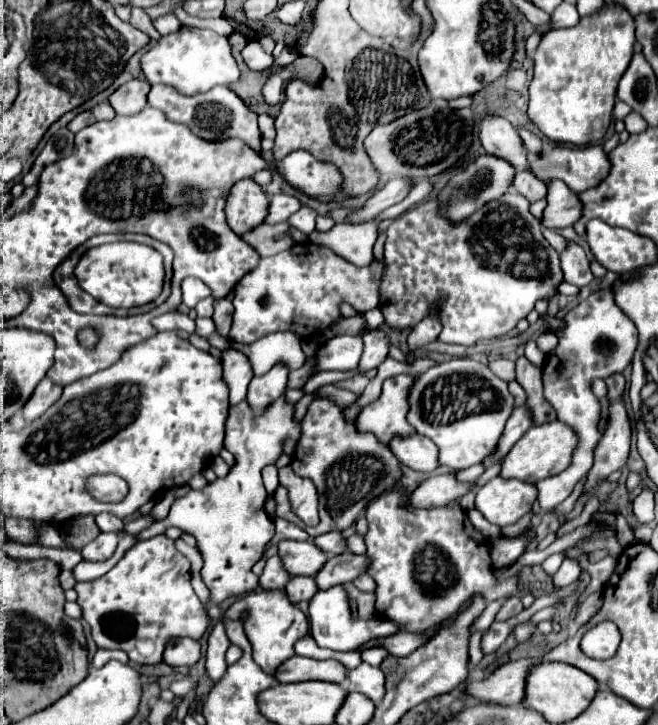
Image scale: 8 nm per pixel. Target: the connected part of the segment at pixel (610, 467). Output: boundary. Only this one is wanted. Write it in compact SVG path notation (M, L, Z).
M611 374L607 380L609 398L609 418L603 436L595 448L595 462L589 470L585 492L591 492L599 482L603 482L611 472L625 466L631 444L631 422L623 402L625 378L623 374Z

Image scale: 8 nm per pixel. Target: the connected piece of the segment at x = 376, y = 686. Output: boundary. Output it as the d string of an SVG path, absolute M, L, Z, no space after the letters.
M362 663L357 668L349 671L349 690L361 692L369 697L377 706L385 695L385 677L379 668Z

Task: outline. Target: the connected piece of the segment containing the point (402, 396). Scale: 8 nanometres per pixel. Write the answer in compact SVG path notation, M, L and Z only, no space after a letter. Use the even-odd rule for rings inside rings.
M393 376L383 382L381 396L365 406L359 414L361 432L373 432L379 440L389 442L393 436L409 436L415 430L407 422L407 390L413 384L413 376Z

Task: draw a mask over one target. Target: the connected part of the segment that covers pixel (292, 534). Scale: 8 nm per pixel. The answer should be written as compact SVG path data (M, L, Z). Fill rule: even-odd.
M277 517L274 519L274 524L275 524L275 535L265 547L265 552L270 546L276 545L279 541L283 539L291 539L298 541L296 540L298 539L298 526L295 526L294 524Z

